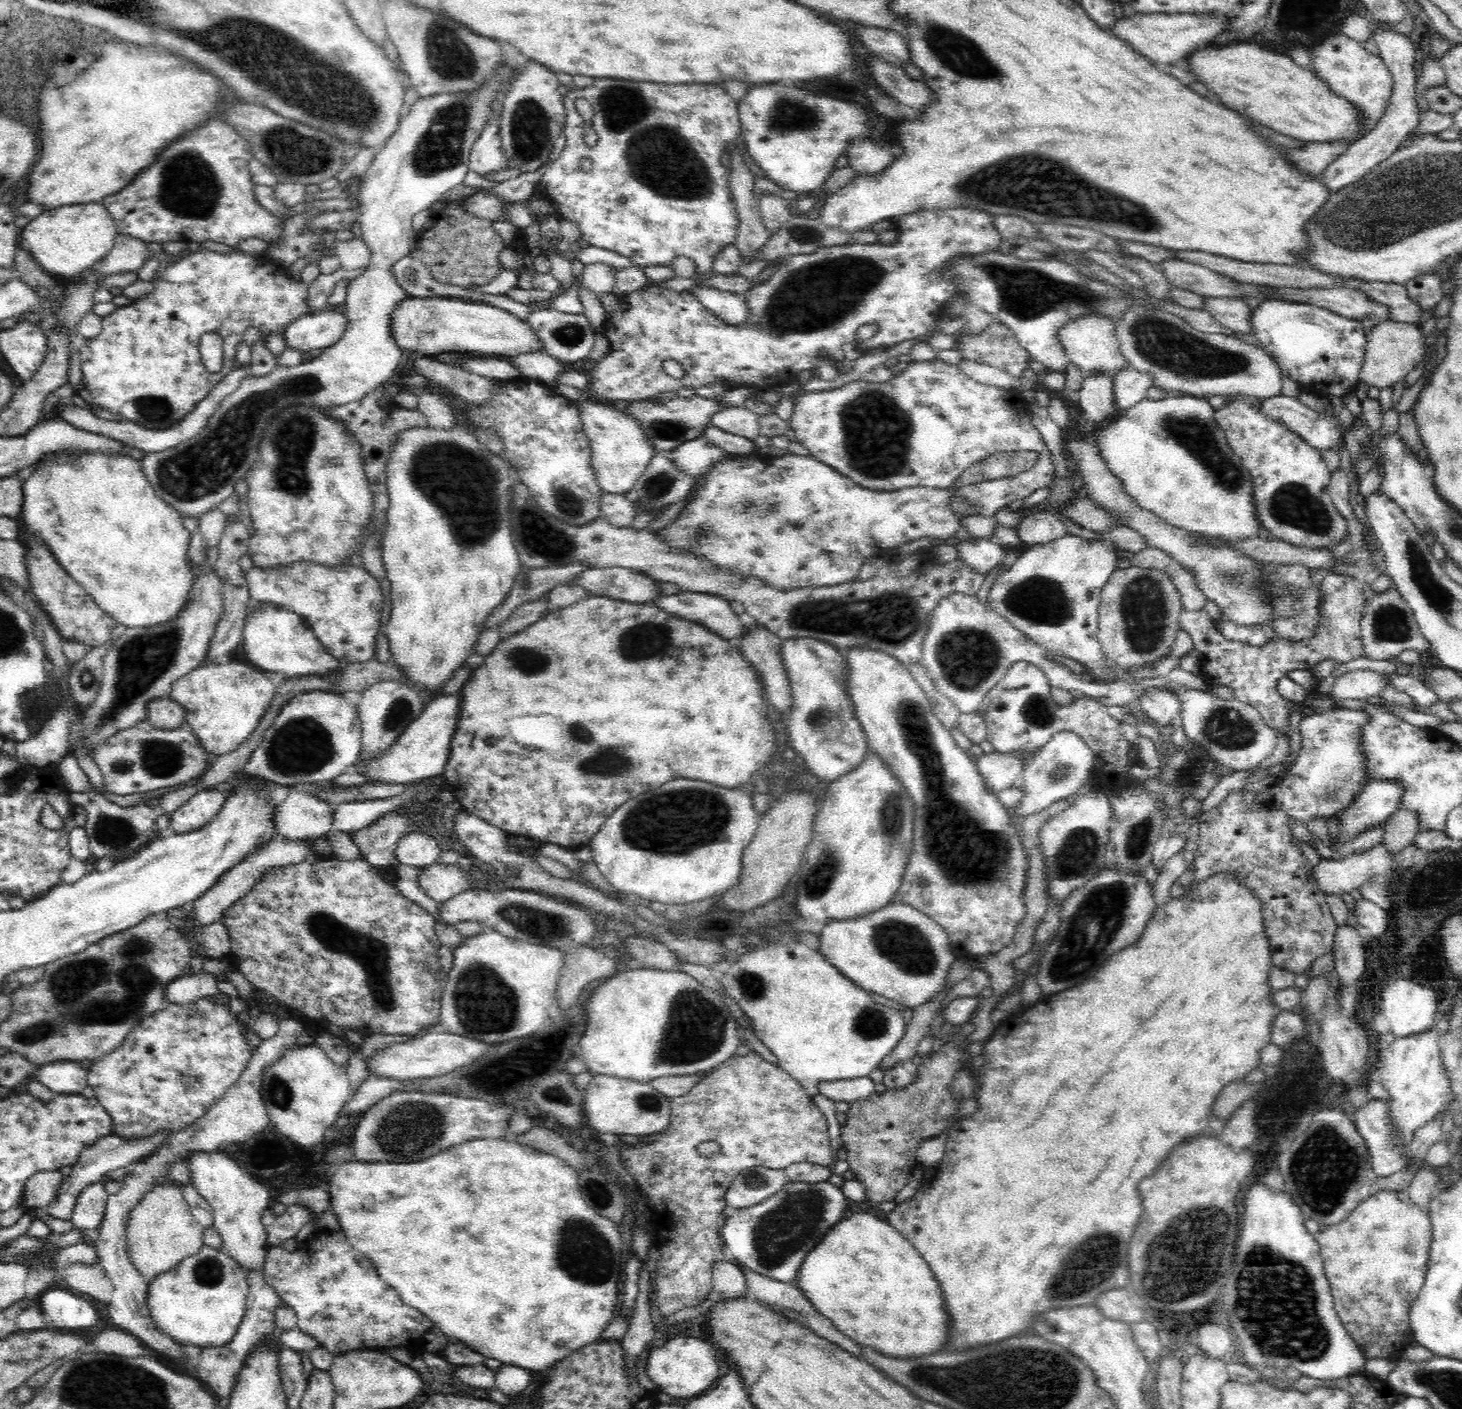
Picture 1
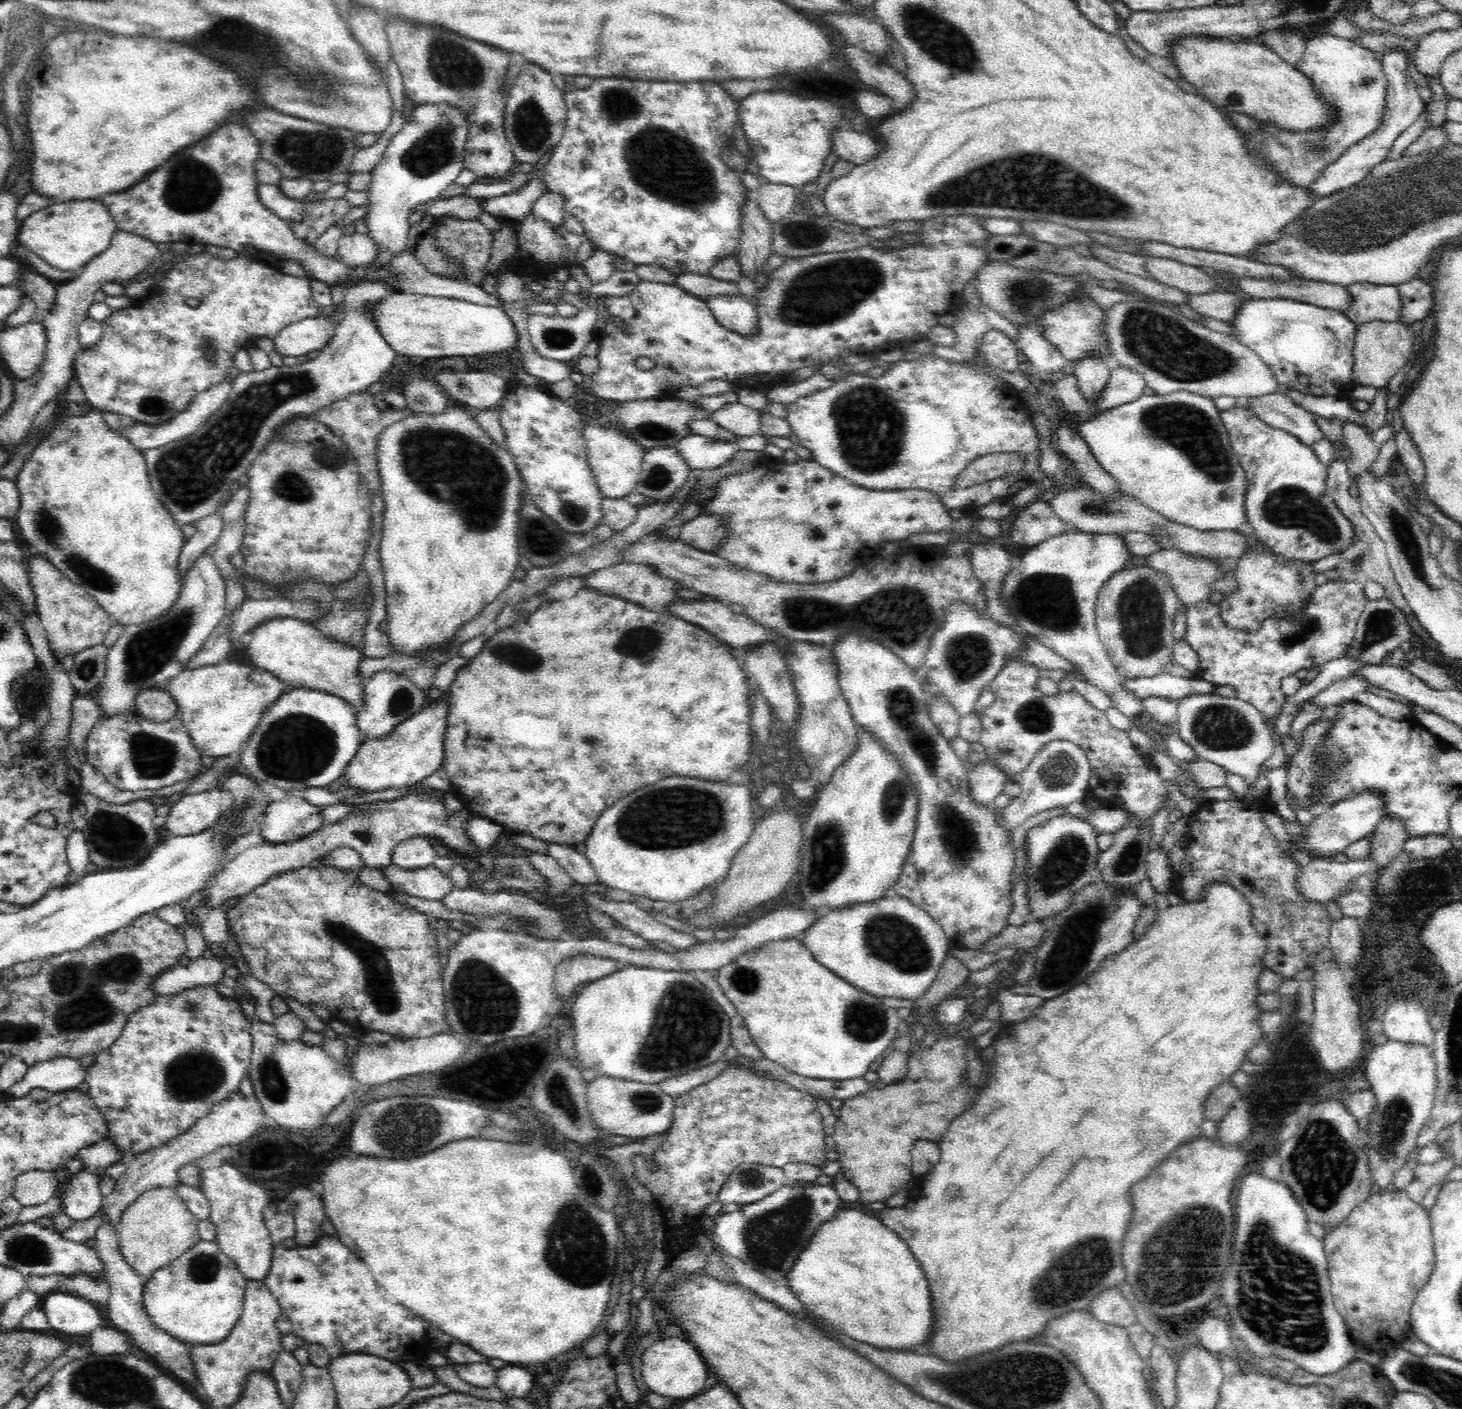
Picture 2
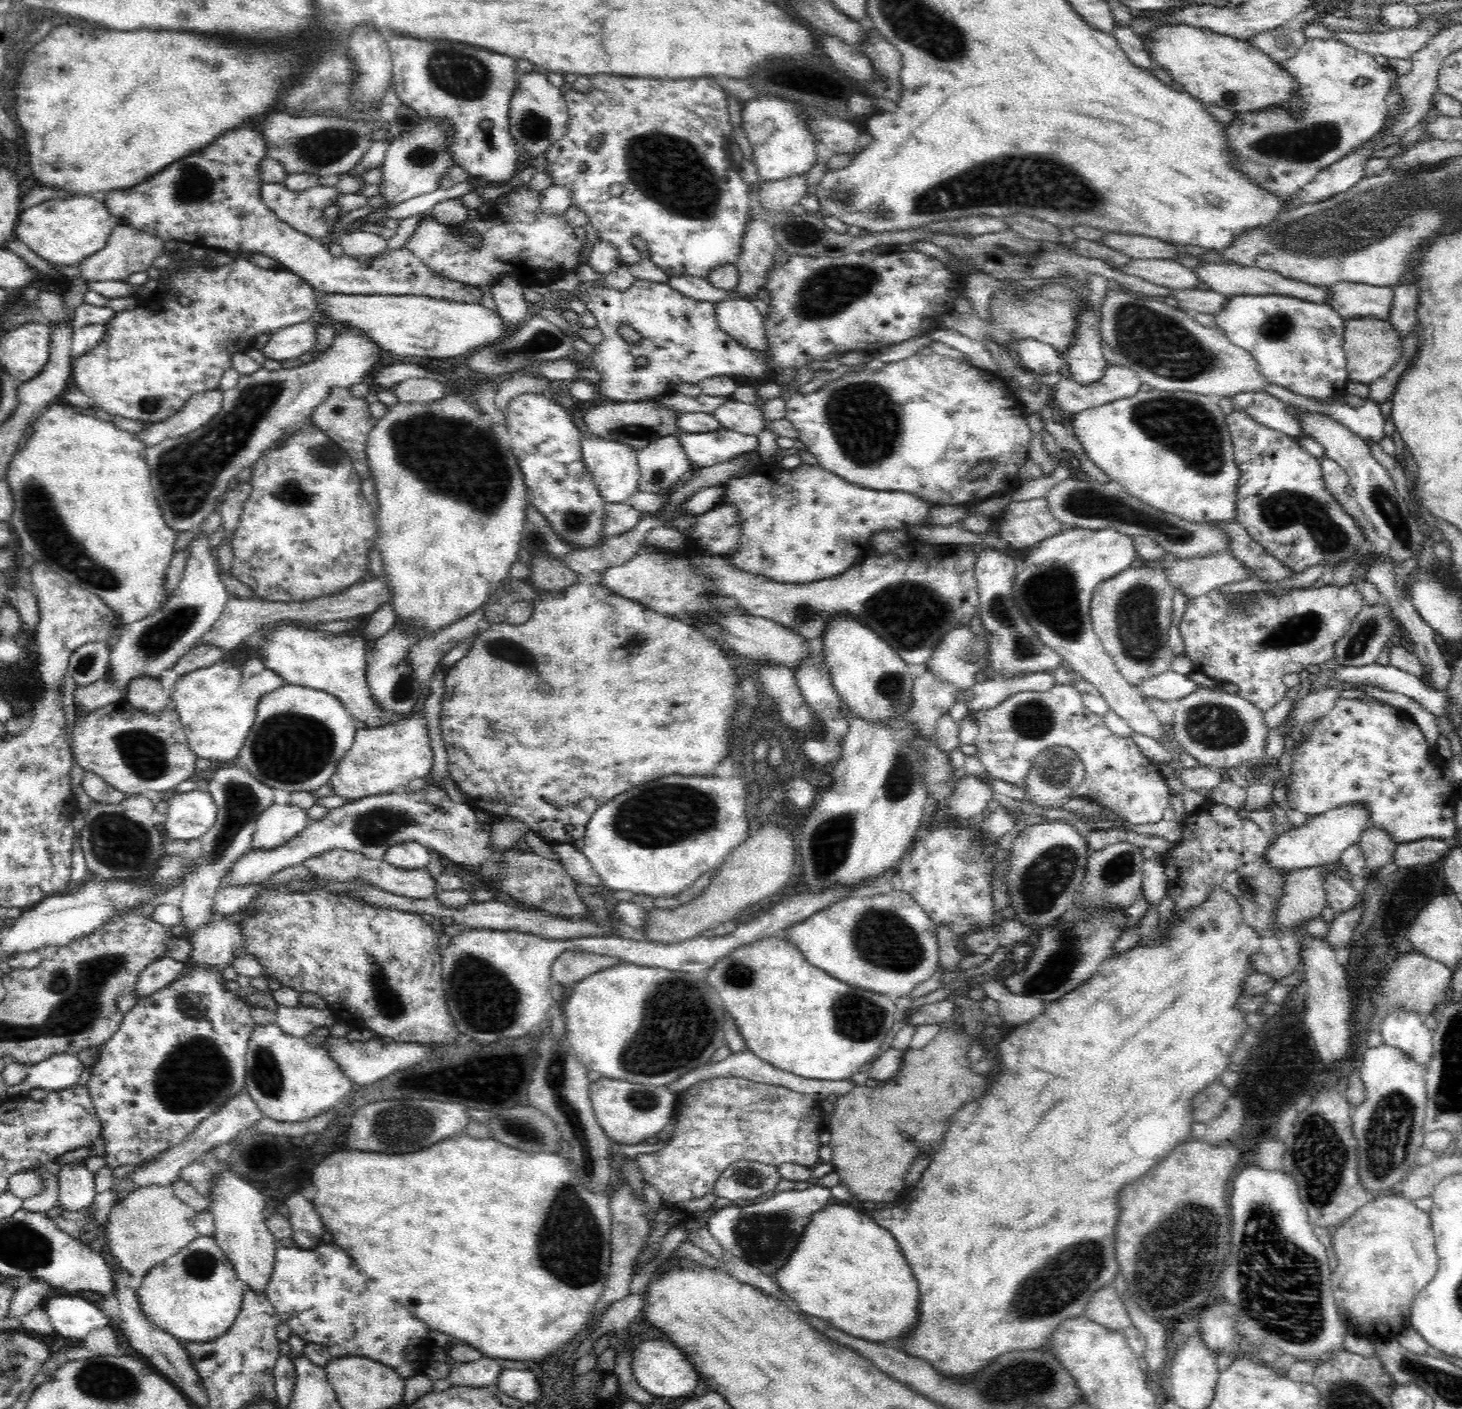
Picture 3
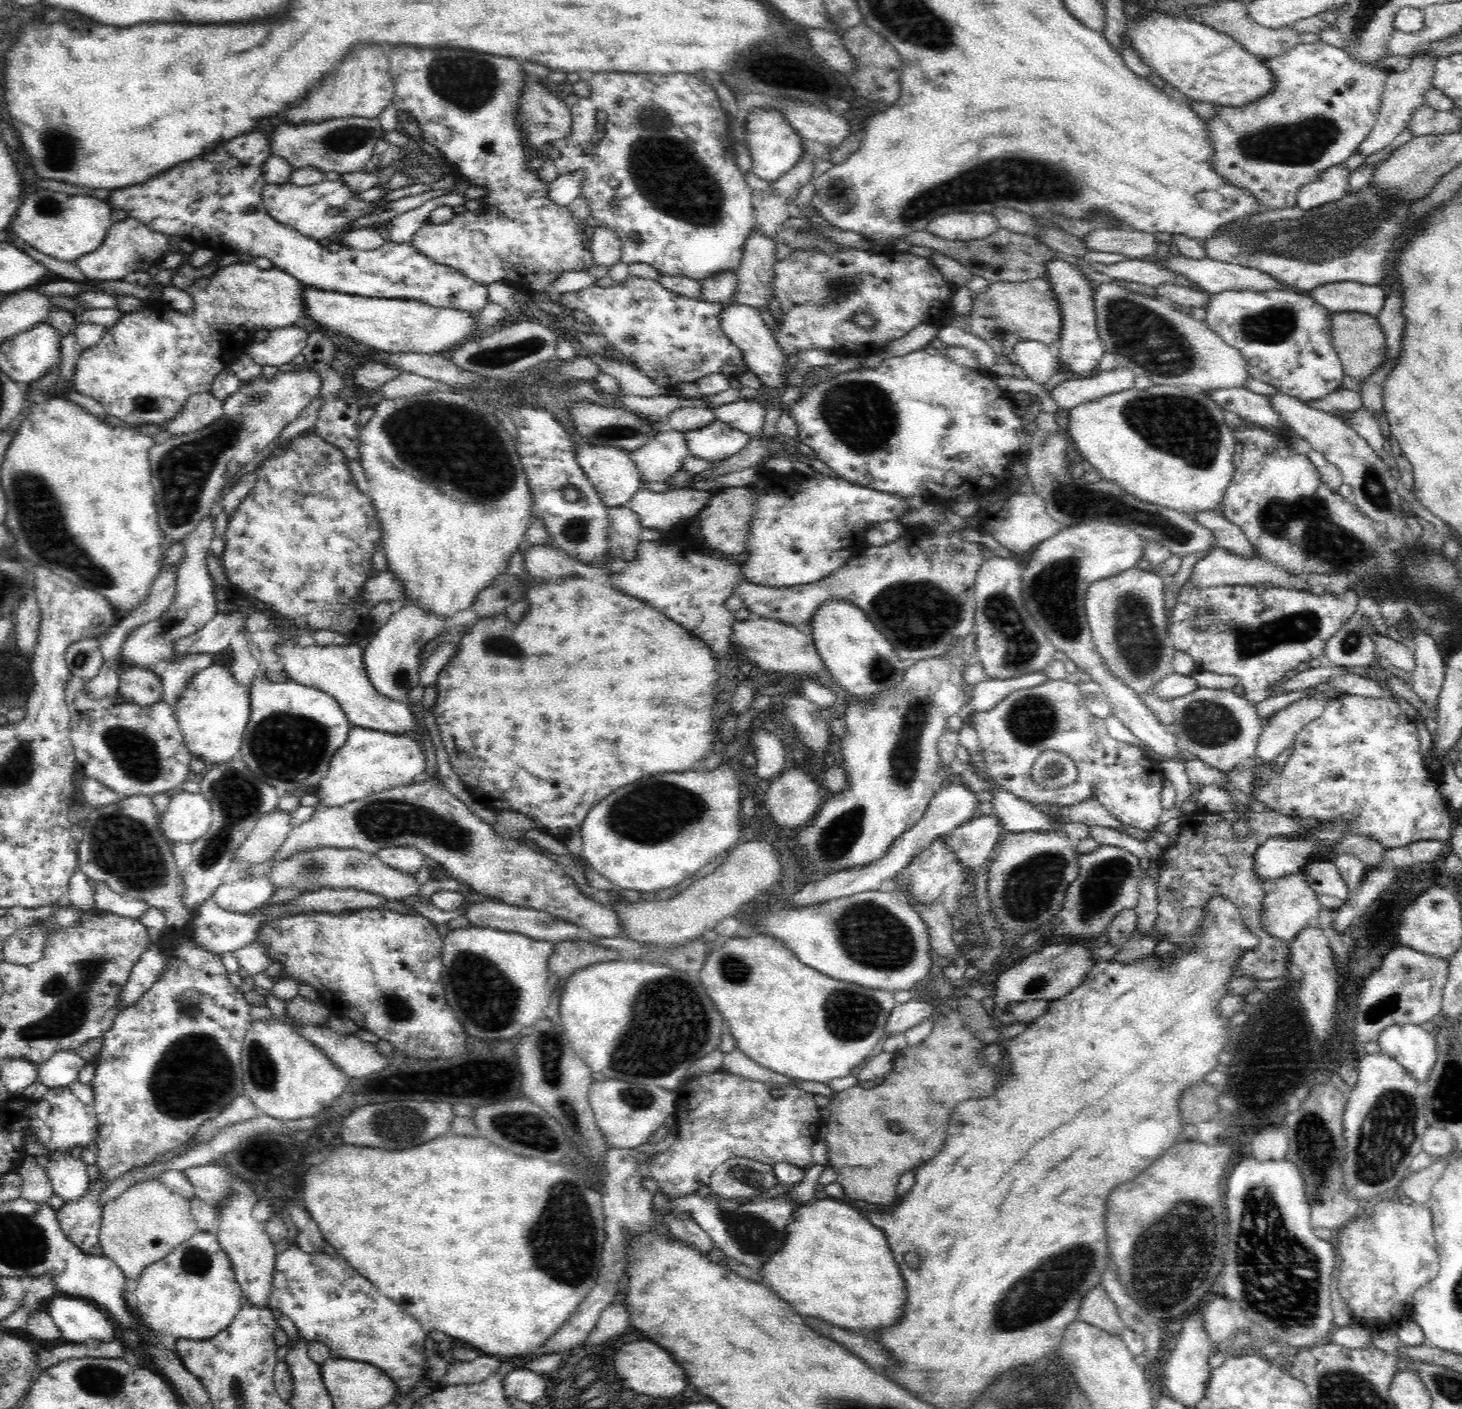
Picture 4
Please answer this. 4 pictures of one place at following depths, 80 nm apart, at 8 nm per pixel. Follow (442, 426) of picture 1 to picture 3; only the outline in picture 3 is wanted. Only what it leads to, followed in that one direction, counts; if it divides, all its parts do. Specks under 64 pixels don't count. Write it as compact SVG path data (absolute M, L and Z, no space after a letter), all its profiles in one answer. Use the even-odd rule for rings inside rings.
M417 377L401 381L390 388L399 402L417 402L418 404L432 404L446 396L446 386L431 377Z

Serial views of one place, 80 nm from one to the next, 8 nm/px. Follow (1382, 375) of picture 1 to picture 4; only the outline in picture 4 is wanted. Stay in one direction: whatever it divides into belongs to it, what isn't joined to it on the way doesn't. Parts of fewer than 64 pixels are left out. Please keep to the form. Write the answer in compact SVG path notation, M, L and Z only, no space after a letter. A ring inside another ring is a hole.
M1356 312L1332 313L1333 346L1342 362L1345 376L1364 383L1387 360L1387 337L1376 317Z

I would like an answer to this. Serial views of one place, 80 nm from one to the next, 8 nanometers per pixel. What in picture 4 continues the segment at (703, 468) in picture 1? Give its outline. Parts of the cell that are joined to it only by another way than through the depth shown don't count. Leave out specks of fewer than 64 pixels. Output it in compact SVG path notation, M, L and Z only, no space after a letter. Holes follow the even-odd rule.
M718 419L704 428L683 433L689 455L708 462L725 460L743 450L750 442L749 434Z

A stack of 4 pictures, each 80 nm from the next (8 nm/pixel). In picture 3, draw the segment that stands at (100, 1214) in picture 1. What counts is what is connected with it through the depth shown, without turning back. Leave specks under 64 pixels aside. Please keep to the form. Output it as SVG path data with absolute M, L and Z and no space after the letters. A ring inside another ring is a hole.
M80 1161L61 1162L61 1165L58 1174L59 1206L70 1212L89 1210L98 1193L94 1173Z

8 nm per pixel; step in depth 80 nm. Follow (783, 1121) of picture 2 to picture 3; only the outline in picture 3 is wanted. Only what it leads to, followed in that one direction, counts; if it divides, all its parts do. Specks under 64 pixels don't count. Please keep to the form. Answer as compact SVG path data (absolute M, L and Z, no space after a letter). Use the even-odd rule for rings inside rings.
M736 1076L719 1077L706 1080L705 1082L700 1082L698 1084L694 1084L694 1086L690 1086L688 1090L677 1093L675 1114L673 1115L673 1117L676 1118L676 1129L673 1131L673 1136L668 1139L662 1149L650 1154L637 1155L635 1157L636 1164L638 1168L642 1170L643 1180L648 1184L652 1184L652 1186L654 1186L654 1188L656 1188L656 1190L661 1194L661 1202L670 1208L676 1208L680 1212L684 1213L684 1210L679 1209L678 1206L685 1202L690 1203L691 1200L700 1200L700 1198L704 1198L706 1194L712 1194L712 1192L714 1192L714 1188L716 1188L716 1182L718 1182L720 1174L722 1174L722 1172L724 1172L730 1164L734 1164L734 1162L750 1160L775 1167L784 1163L796 1163L811 1168L817 1166L822 1162L820 1159L820 1146L823 1144L820 1142L820 1134L822 1134L825 1129L823 1115L824 1112L823 1109L820 1108L819 1101L815 1101L814 1098L809 1097L807 1094L790 1090L785 1086L752 1082L746 1078Z

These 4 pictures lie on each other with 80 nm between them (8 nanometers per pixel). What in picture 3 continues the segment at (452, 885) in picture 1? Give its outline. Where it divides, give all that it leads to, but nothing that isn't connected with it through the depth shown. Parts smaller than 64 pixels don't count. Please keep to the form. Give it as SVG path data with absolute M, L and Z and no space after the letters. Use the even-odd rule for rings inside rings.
M344 849L328 850L324 854L316 854L316 857L307 859L300 866L306 866L309 870L309 877L323 880L338 880L348 882L355 878L363 878L371 882L372 886L378 887L384 891L400 896L410 898L430 898L436 897L439 892L436 891L436 879L430 875L430 872L424 869L406 870L390 865L388 862L368 859L361 852L354 852Z

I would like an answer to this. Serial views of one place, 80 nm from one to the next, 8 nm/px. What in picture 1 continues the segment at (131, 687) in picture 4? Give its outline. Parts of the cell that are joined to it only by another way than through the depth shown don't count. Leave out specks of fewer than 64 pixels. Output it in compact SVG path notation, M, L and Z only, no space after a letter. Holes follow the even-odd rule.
M162 696L162 698L152 698L148 702L146 716L147 720L160 730L172 730L184 724L186 711L168 696Z

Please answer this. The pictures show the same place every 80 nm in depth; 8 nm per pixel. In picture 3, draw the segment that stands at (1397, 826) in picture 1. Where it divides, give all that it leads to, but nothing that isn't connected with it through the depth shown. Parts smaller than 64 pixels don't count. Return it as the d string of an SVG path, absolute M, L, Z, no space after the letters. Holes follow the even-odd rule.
M1369 828L1354 845L1362 847L1367 867L1377 869L1395 862L1394 854L1399 844L1394 841L1391 834L1387 834L1386 830Z

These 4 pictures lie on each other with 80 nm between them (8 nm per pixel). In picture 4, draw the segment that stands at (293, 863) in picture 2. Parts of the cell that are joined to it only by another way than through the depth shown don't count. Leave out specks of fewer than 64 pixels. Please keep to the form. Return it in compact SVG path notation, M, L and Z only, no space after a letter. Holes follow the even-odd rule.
M438 777L394 786L343 806L318 809L310 820L293 828L272 860L254 874L294 857L296 852L322 846L377 854L384 848L408 845L446 869L449 878L467 884L480 894L502 903L546 911L578 925L585 935L598 938L625 936L625 928L613 906L601 905L598 900L583 894L575 881L565 874L564 868L546 855L520 844L519 840L500 839L494 826L483 822L466 804L450 794Z

